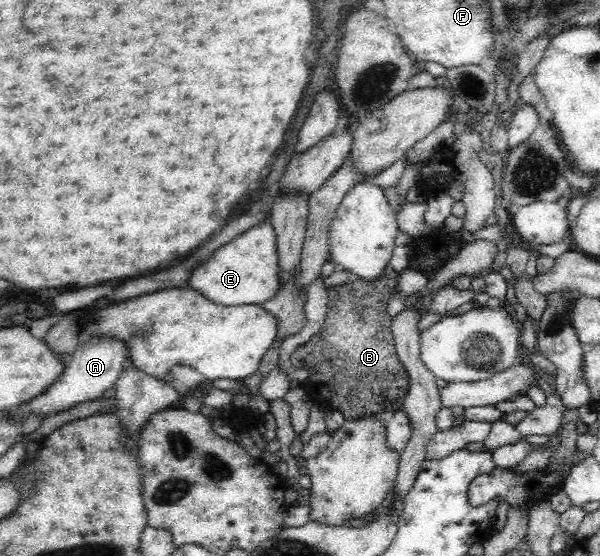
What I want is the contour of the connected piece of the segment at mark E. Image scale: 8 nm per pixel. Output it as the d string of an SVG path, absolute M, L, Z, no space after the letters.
M266 221L240 233L236 239L216 249L214 255L196 267L188 277L188 287L200 294L206 301L222 307L256 305L269 300L278 289L278 254L275 252L274 229Z

